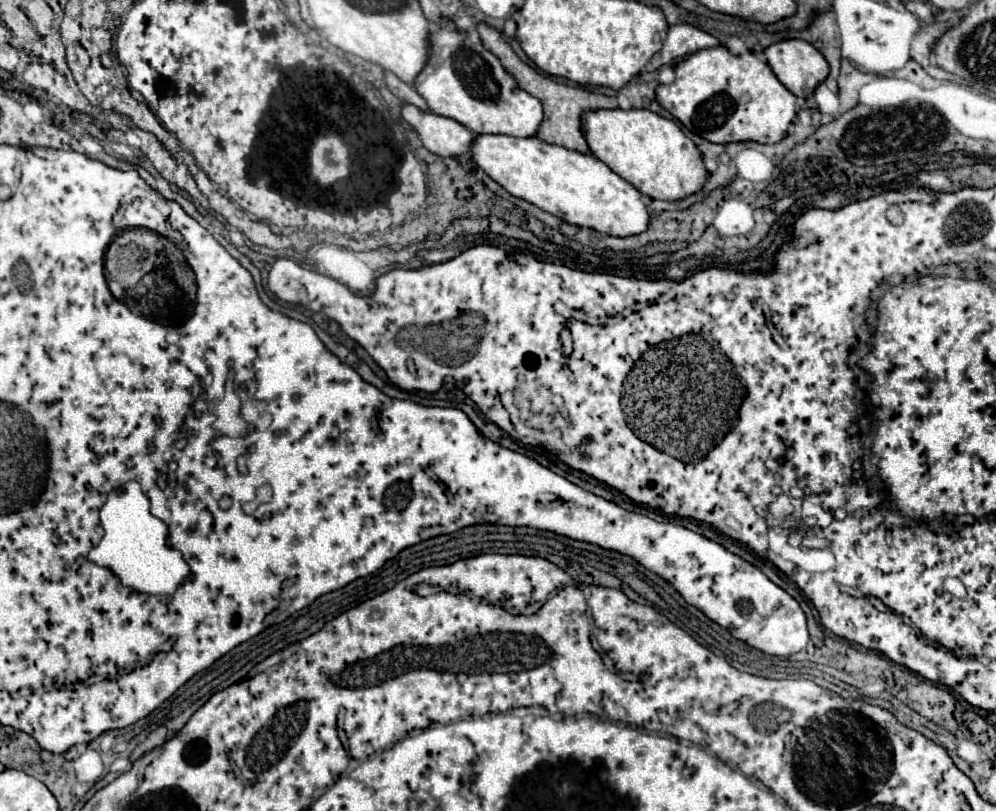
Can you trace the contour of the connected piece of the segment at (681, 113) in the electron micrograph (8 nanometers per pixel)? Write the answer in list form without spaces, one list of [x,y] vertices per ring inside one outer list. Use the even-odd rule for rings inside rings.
[[[712,47],[692,53],[686,61],[676,65],[676,81],[672,85],[660,85],[656,89],[656,101],[676,117],[686,129],[704,137],[710,143],[778,143],[786,137],[790,123],[796,117],[796,95],[790,93],[772,73],[768,63],[760,61],[754,53],[732,55],[726,47]]]

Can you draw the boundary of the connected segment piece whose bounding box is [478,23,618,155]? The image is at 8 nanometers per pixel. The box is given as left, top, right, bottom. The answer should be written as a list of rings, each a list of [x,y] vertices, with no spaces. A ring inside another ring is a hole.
[[[480,23],[478,33],[480,33],[480,39],[482,39],[484,47],[500,59],[500,63],[516,79],[520,89],[524,89],[532,97],[540,99],[540,103],[544,107],[544,121],[542,121],[542,125],[538,129],[538,139],[544,141],[544,143],[550,143],[550,145],[560,145],[560,147],[566,147],[570,151],[590,155],[592,151],[590,151],[590,147],[588,147],[588,143],[586,143],[586,139],[582,135],[582,129],[580,129],[580,115],[586,113],[586,111],[598,111],[598,109],[618,109],[616,97],[596,95],[596,93],[586,91],[584,87],[570,87],[570,85],[564,85],[564,83],[554,83],[550,77],[542,77],[528,63],[522,63],[518,59],[518,55],[512,51],[512,47],[504,41],[504,37],[494,27],[490,27],[486,23]]]

